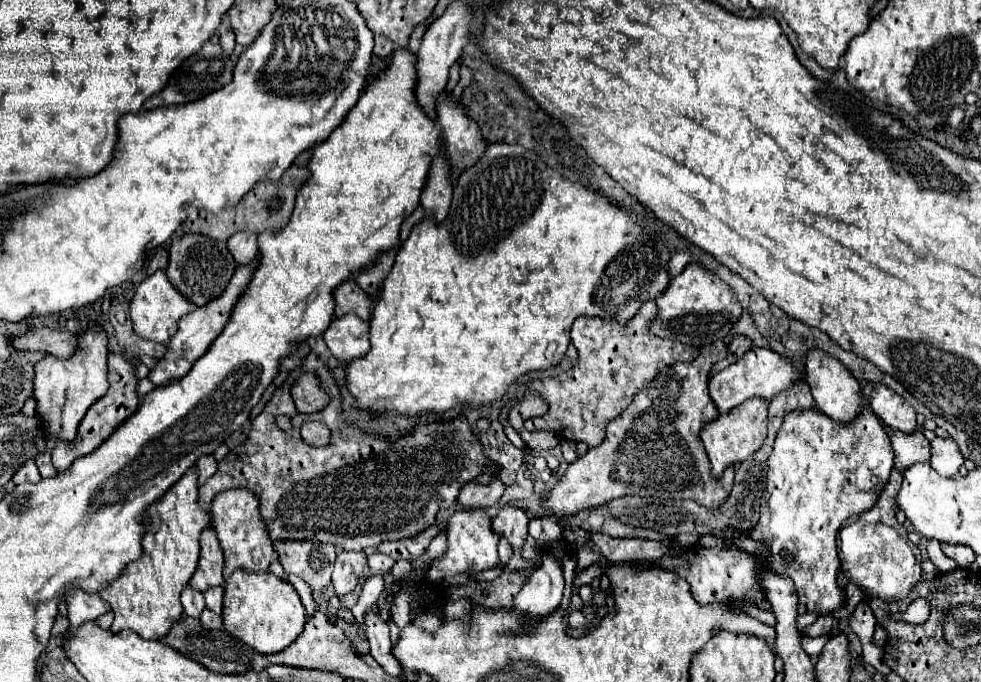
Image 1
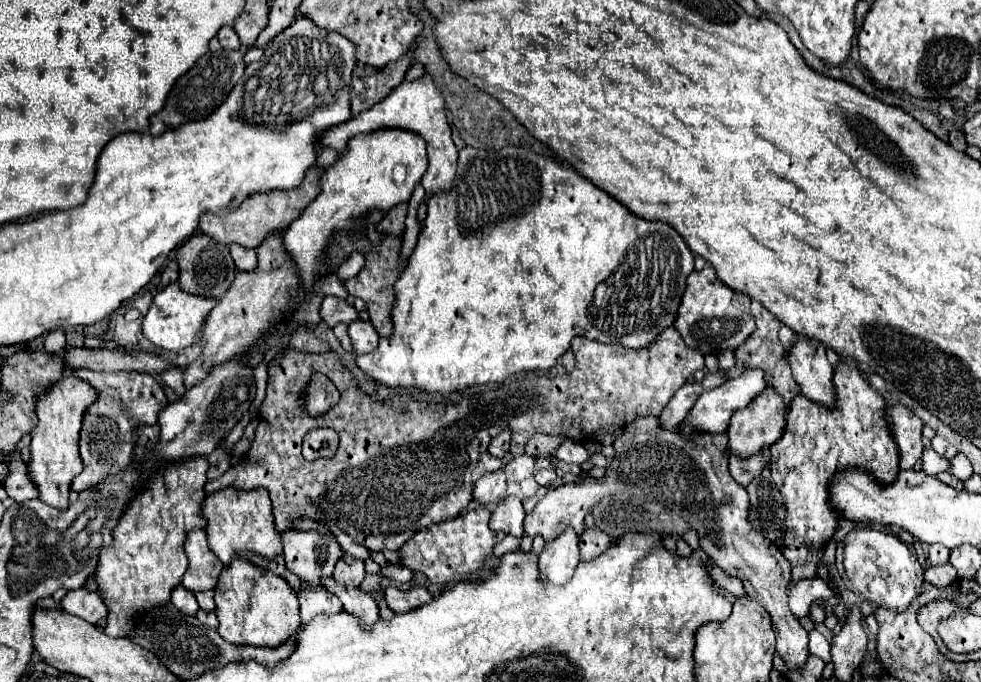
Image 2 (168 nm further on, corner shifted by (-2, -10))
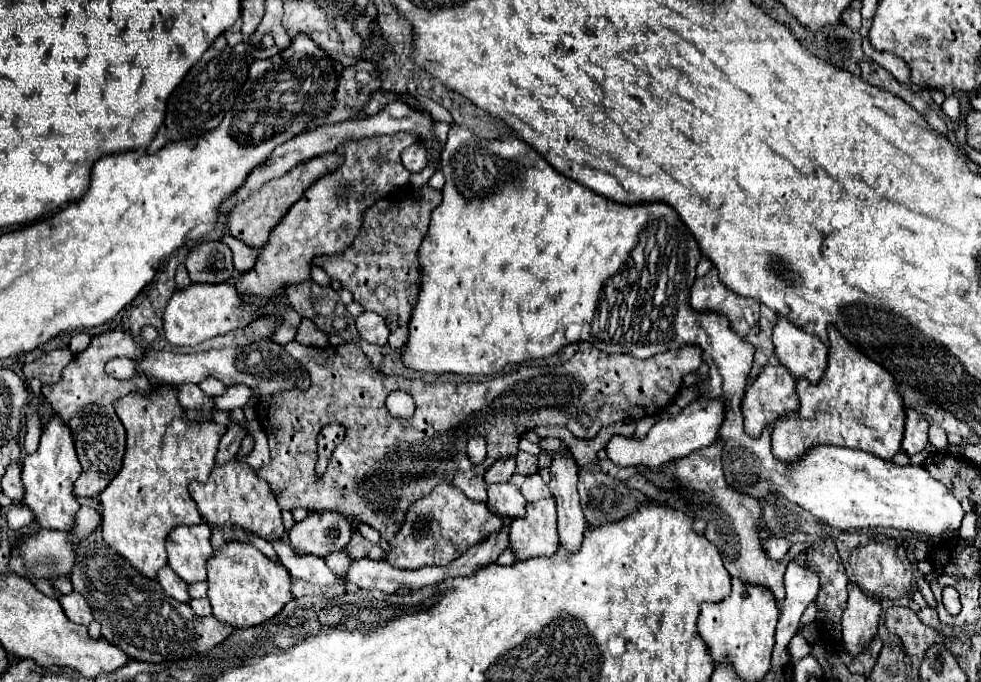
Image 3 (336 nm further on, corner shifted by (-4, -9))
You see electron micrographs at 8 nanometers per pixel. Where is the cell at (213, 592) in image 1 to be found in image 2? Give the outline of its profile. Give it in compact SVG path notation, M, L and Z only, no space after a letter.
M202 592L202 594L196 594L196 600L200 604L202 610L206 612L214 612L216 610L216 604L214 604L214 594L212 592Z

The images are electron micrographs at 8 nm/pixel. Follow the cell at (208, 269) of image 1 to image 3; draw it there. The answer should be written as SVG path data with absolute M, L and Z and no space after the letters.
M202 241L192 247L186 269L192 283L220 283L234 279L232 253L222 241Z

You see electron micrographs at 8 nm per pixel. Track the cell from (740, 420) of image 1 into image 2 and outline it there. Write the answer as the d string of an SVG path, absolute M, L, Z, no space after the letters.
M768 388L768 392L762 392L760 396L756 396L756 400L752 400L752 404L748 404L748 408L736 412L730 420L728 456L746 458L746 456L760 454L764 448L772 446L782 436L782 430L786 426L784 416L786 416L786 406L784 406L782 398L772 388Z

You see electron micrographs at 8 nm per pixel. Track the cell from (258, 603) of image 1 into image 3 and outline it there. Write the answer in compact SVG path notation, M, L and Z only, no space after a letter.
M232 541L216 549L208 559L208 599L212 603L212 615L232 625L234 629L254 627L274 617L290 599L290 573L276 561L268 559L250 543Z

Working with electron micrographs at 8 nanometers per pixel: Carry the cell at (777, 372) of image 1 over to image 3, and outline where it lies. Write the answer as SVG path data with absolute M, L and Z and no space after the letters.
M696 399L686 409L680 411L678 417L672 419L662 419L658 421L644 439L638 437L622 437L622 435L612 435L612 439L606 445L606 455L612 463L618 467L648 467L648 469L660 469L662 465L682 459L690 455L692 451L704 449L712 445L718 437L718 429L724 421L724 403L722 399L708 401L708 399Z

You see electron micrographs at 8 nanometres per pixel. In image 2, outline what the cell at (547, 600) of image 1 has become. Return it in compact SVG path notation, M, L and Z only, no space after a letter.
M566 528L560 538L546 544L544 552L538 556L540 582L552 586L566 586L580 562L578 536L572 528Z

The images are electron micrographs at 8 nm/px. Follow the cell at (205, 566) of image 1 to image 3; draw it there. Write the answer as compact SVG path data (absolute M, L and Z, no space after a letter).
M178 525L166 539L168 565L186 581L206 581L206 559L214 553L210 547L210 525Z

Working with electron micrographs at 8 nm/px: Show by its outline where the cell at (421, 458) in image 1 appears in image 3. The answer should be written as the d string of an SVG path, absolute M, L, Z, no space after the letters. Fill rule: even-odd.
M290 341L290 343L284 345L284 347L286 347L286 351L290 351L290 355L294 355L300 363L306 363L306 369L310 371L312 385L310 385L310 389L306 389L306 391L298 391L298 389L280 391L280 393L274 393L270 399L260 399L260 401L258 401L256 407L258 407L260 423L264 425L264 431L266 431L266 435L268 435L270 457L272 457L272 463L270 463L268 467L262 467L262 469L258 471L258 477L262 477L264 481L270 483L272 491L276 493L278 505L280 505L282 509L292 511L292 509L296 509L296 507L304 507L304 509L308 509L308 511L322 511L322 509L340 511L340 513L344 513L350 521L352 521L354 517L360 517L362 523L368 523L370 527L378 529L380 535L382 535L384 539L392 539L392 537L396 535L396 531L398 531L398 527L402 525L402 519L404 519L406 509L410 507L410 503L414 503L414 501L422 499L424 495L428 495L428 493L430 493L438 483L442 483L442 481L454 483L456 487L460 487L460 489L464 491L466 497L470 497L470 499L474 499L474 501L486 501L486 481L484 481L484 473L486 473L488 467L490 467L494 461L498 461L500 457L516 455L516 453L518 453L518 439L520 439L526 431L532 431L532 429L538 427L538 425L562 425L562 423L564 423L578 439L586 439L586 441L588 441L588 439L594 439L596 433L598 433L602 427L610 425L610 423L616 423L616 421L638 421L638 419L642 419L644 415L654 415L654 413L658 413L666 403L670 403L670 401L678 395L684 377L686 377L688 373L694 373L694 371L700 367L700 363L702 363L700 347L694 347L694 345L686 345L686 347L682 347L682 349L674 351L674 353L672 353L672 351L660 353L660 355L654 355L654 357L650 357L650 359L636 359L636 357L632 357L632 355L608 355L608 353L598 351L598 349L596 349L594 345L590 345L590 343L580 343L576 355L574 355L570 361L566 361L564 365L558 365L558 367L548 367L548 365L542 365L542 367L520 367L520 369L514 371L514 373L498 375L498 377L488 379L488 381L484 381L484 383L472 383L472 381L470 381L470 383L454 383L454 381L432 381L432 383L426 383L426 381L422 381L422 379L404 379L404 377L394 377L394 375L382 375L382 373L368 361L368 357L364 355L364 351L362 351L358 345L354 347L354 343L344 343L344 345L338 345L338 347L316 349L316 347L300 345L298 341ZM394 389L406 391L406 393L410 393L410 395L414 397L416 413L414 413L412 417L408 417L408 419L396 419L396 417L392 417L392 415L388 413L388 409L386 409L386 397L388 397ZM578 413L588 413L588 415L592 417L592 427L584 429L584 427L576 421L576 415L578 415ZM334 421L346 425L346 437L344 437L344 441L334 449L334 453L332 453L332 457L330 457L330 465L328 465L326 475L324 475L322 479L316 479L316 475L314 475L314 465L316 465L316 457L318 457L318 443L316 443L316 437L318 437L318 433L322 431L322 427L326 427L326 425L330 425L330 423L334 423ZM478 433L482 433L482 435L486 437L486 443L488 443L488 459L486 459L482 465L472 465L472 463L468 461L468 455L466 455L466 445L468 445L468 439L474 437L474 435L478 435Z

